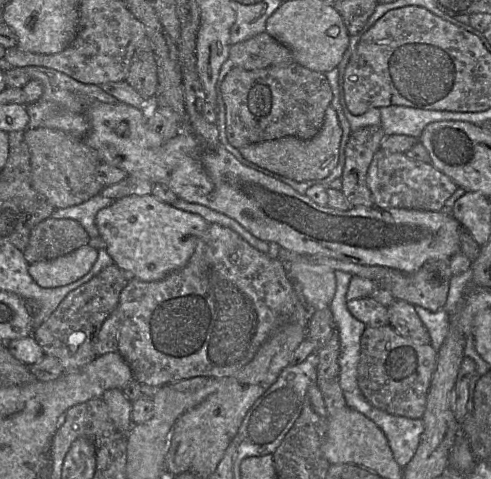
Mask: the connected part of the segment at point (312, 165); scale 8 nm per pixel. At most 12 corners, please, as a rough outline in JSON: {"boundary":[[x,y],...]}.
{"boundary":[[329,106],[312,139],[287,136],[238,150],[246,160],[298,182],[326,178],[342,134]]}

